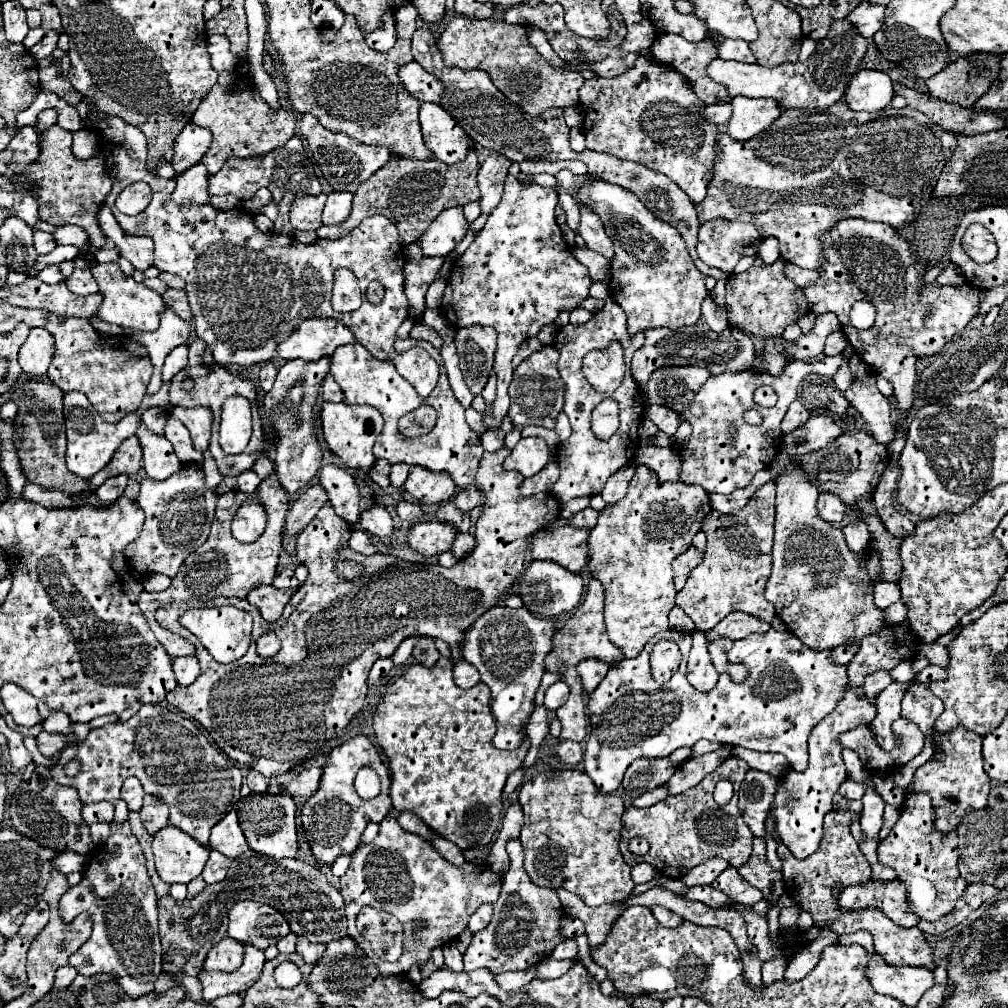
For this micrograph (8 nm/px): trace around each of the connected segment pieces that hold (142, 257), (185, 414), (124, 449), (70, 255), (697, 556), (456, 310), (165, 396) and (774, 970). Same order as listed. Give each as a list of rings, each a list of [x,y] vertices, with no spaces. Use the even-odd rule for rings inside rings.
[[[99,208],[99,226],[107,238],[117,244],[117,250],[123,258],[127,258],[135,270],[145,272],[153,266],[153,240],[147,236],[129,236],[121,230],[115,220],[109,220],[109,208]]]
[[[173,408],[171,416],[179,418],[187,430],[191,432],[191,440],[193,440],[193,448],[197,452],[205,452],[211,440],[211,410],[209,408]]]
[[[131,436],[129,440],[121,444],[121,448],[115,452],[115,458],[101,470],[101,474],[97,474],[89,482],[93,484],[93,488],[97,488],[105,478],[111,478],[111,476],[127,474],[129,478],[135,478],[139,468],[141,468],[141,446],[139,446],[137,436]]]
[[[57,246],[51,254],[45,254],[43,260],[37,260],[37,264],[33,266],[33,272],[29,272],[29,276],[37,276],[45,266],[61,264],[65,260],[73,260],[77,254],[79,254],[77,246]]]
[[[689,548],[685,554],[681,554],[675,562],[673,562],[673,572],[675,572],[675,588],[681,590],[691,574],[691,570],[701,562],[703,554],[697,548]]]
[[[507,176],[505,190],[501,202],[495,206],[495,210],[489,214],[487,224],[477,234],[475,242],[455,258],[453,262],[453,274],[447,282],[441,310],[445,318],[455,328],[467,328],[475,324],[487,324],[497,330],[497,347],[494,357],[494,368],[497,375],[497,398],[493,402],[493,414],[485,414],[485,424],[489,430],[499,430],[499,424],[503,416],[509,410],[509,384],[513,380],[513,366],[511,360],[517,354],[519,346],[535,338],[537,332],[543,326],[553,326],[559,312],[575,310],[585,298],[589,298],[589,286],[591,278],[585,266],[581,266],[573,254],[569,252],[569,246],[563,246],[563,232],[559,224],[555,222],[555,206],[559,204],[559,196],[555,188],[531,184],[521,186],[515,176]]]
[[[165,382],[161,386],[161,390],[153,396],[145,396],[141,408],[149,408],[149,406],[159,406],[159,408],[165,408],[165,410],[171,410],[171,400],[169,400],[169,384]]]
[[[775,958],[763,964],[763,982],[765,984],[773,984],[773,980],[781,980],[785,974],[785,960],[783,958]]]

